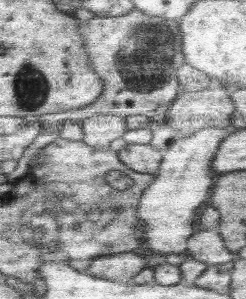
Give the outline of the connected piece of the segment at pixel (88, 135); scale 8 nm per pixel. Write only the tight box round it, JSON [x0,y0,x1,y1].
[82,115,127,148]

